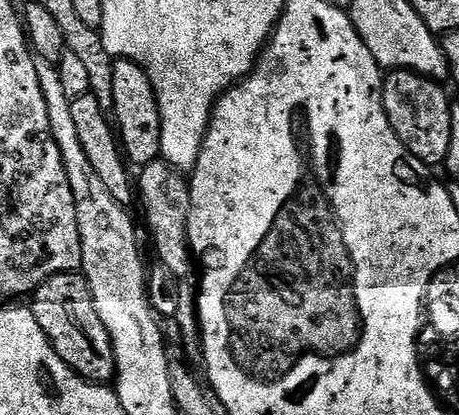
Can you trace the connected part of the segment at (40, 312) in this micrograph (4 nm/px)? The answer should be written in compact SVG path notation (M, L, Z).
M82 272L58 273L41 283L29 301L31 314L37 319L41 331L51 340L51 345L74 373L86 381L111 383L116 380L114 348L109 331L94 307L90 284Z

